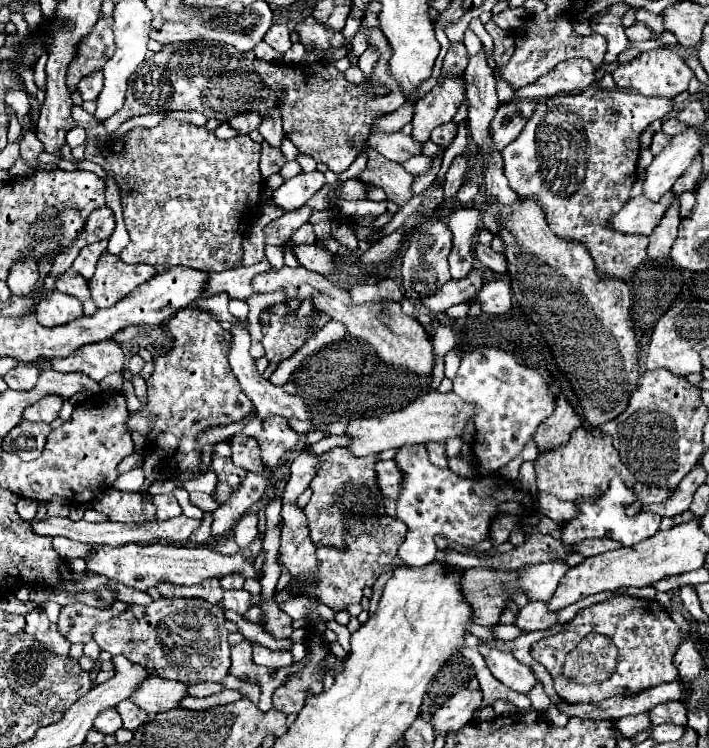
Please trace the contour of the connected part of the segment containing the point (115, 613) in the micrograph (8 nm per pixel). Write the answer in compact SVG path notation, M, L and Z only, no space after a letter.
M114 601L110 607L88 607L88 605L66 605L60 611L58 631L70 643L88 643L92 641L92 629L98 623L110 623L120 617L130 603Z

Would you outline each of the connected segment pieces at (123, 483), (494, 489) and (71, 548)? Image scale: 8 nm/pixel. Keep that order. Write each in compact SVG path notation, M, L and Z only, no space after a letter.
M137 468L121 474L114 482L113 487L121 491L138 492L144 480L142 468Z
M480 347L462 357L452 391L464 397L464 401L472 401L476 405L476 417L474 417L476 437L472 443L472 453L476 457L477 474L474 479L464 479L464 477L452 475L450 469L434 467L428 461L428 452L424 444L406 445L398 451L394 459L398 467L404 471L404 483L402 483L402 493L398 497L398 503L396 503L396 513L398 513L398 519L408 525L408 535L406 535L406 541L398 549L398 555L410 567L422 567L434 561L436 551L438 551L434 543L436 535L448 539L450 543L472 547L488 535L492 517L496 517L498 513L514 513L523 518L535 512L532 509L535 504L531 495L526 494L509 481L496 480L494 477L499 477L500 467L508 465L516 455L520 455L524 445L532 439L532 433L536 433L536 427L542 421L546 421L556 409L556 395L550 391L550 383L538 373L538 369L520 363L514 357L514 353L504 351L500 347Z
M54 537L52 539L52 545L54 549L64 557L64 559L74 559L74 557L80 557L84 559L84 551L88 551L88 545L80 543L80 541L68 541L66 537Z

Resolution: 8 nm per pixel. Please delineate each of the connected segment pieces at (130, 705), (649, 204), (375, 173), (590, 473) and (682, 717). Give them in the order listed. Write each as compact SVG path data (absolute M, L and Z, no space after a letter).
M124 699L122 703L116 705L116 709L120 711L120 715L124 719L124 727L130 731L136 731L140 725L144 725L148 721L148 713L142 711L140 707L136 707L136 703L132 699Z
M666 191L660 197L660 201L650 201L648 197L638 195L620 209L616 219L612 219L612 225L616 227L616 231L650 235L654 227L660 223L660 219L666 215L672 201L674 201L672 191Z
M368 149L368 155L368 167L360 175L360 179L382 187L390 201L394 201L398 207L404 207L412 199L414 177L400 163L382 157L374 149Z
M578 427L572 433L572 439L558 449L546 451L536 459L536 483L538 491L546 495L554 495L560 501L572 501L580 503L582 499L598 499L604 495L604 491L610 485L610 479L614 475L620 475L622 481L632 487L636 483L634 475L624 467L624 463L618 457L618 451L612 447L612 441L608 437L598 439L586 433L586 427Z
M666 701L656 705L650 715L652 715L652 725L662 725L662 723L674 723L674 725L682 725L688 727L688 719L686 719L686 707L680 701Z

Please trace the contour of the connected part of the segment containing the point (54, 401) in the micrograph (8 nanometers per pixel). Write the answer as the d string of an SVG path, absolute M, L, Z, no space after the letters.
M46 395L44 399L40 399L34 405L26 407L22 419L50 423L50 421L54 421L58 417L62 405L64 405L64 397L60 397L60 395Z

